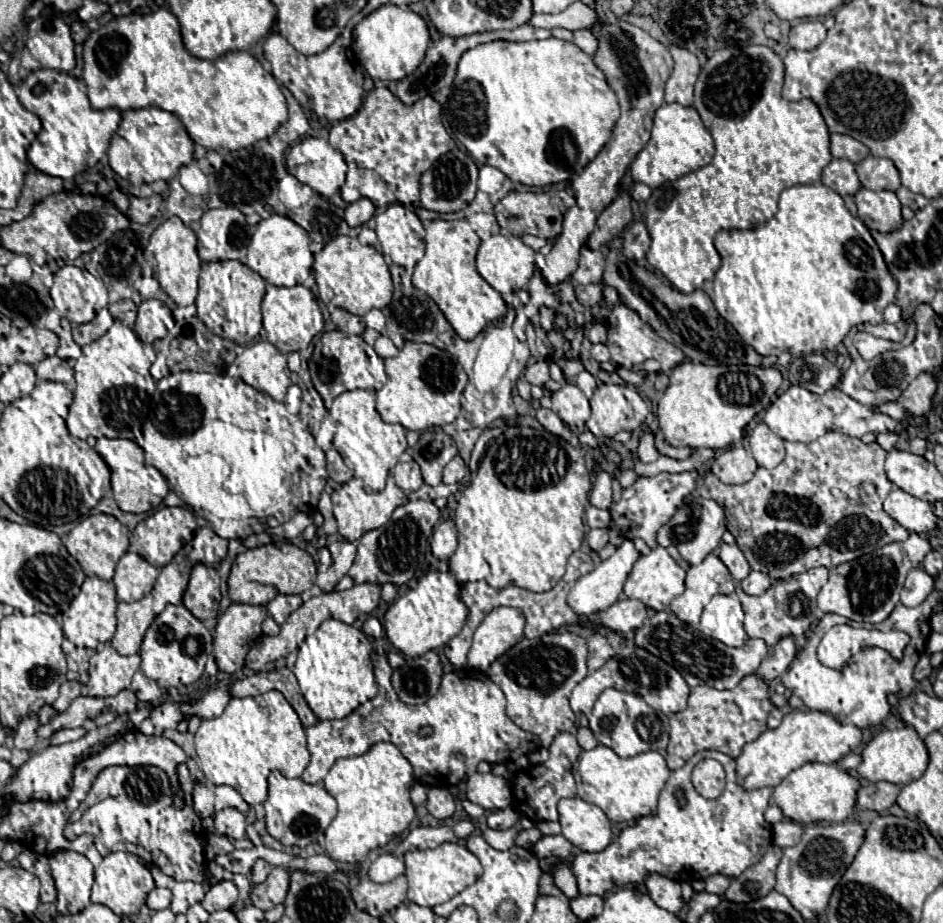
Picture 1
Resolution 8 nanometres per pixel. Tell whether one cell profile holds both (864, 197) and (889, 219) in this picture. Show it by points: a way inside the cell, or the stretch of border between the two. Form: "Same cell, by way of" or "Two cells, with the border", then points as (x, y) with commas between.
Same cell, by way of (878, 204)

